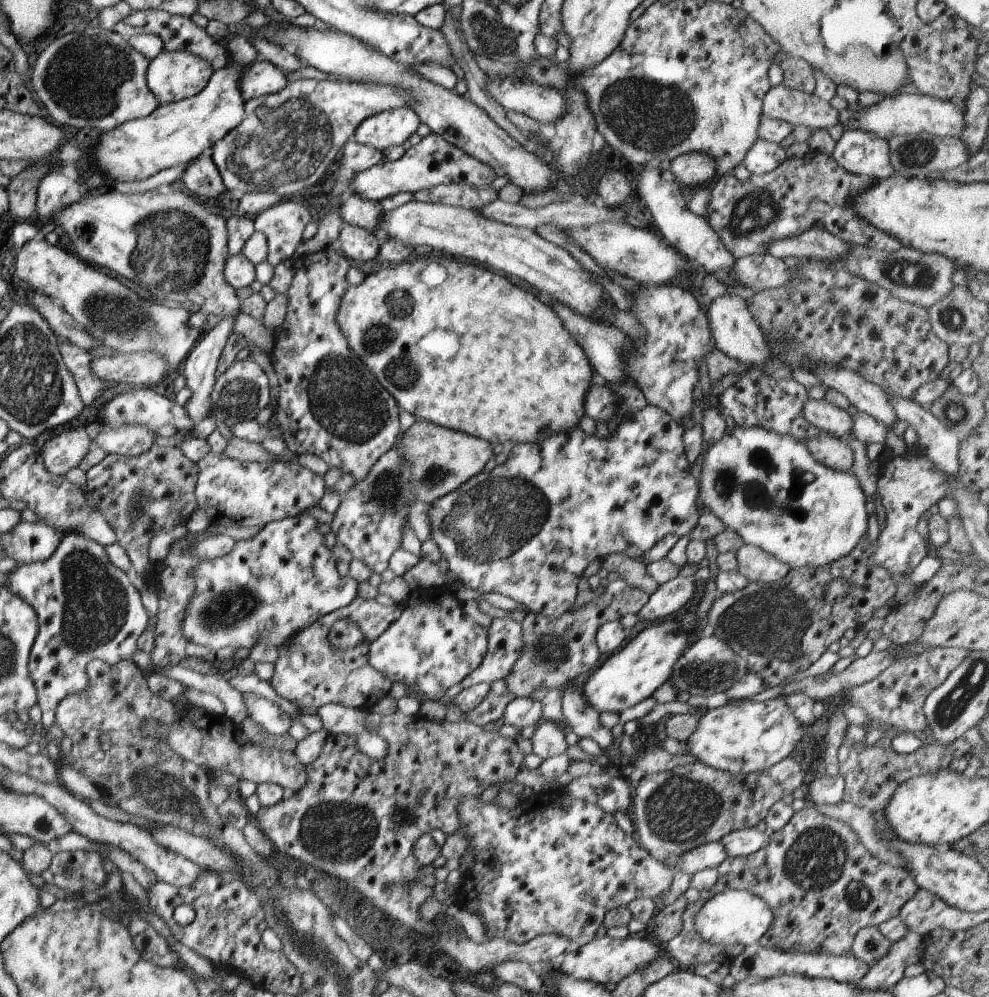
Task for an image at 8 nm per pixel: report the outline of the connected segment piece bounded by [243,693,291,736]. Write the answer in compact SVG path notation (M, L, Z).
M243 693L243 702L247 708L247 717L264 731L275 736L287 733L291 718L288 714L283 713L276 704L251 693Z

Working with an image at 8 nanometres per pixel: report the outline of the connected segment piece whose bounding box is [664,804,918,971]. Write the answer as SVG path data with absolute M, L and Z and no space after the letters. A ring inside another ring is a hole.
M808 804L793 812L783 828L769 833L769 840L757 852L745 857L726 857L716 866L716 871L717 882L709 890L699 892L695 902L686 904L678 936L670 950L664 953L676 969L692 971L698 964L719 958L729 961L744 949L742 945L732 945L717 957L711 954L711 944L695 932L695 914L709 898L723 890L746 890L767 903L773 920L759 938L759 946L785 952L824 952L843 956L849 952L851 941L860 928L877 926L897 917L901 906L918 889L905 869L891 867L869 854L847 823L825 816ZM810 922L813 922L811 936L807 932Z

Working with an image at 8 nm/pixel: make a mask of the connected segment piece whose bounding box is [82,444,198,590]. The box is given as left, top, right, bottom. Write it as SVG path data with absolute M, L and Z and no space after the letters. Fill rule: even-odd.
M154 444L139 456L107 454L95 466L86 471L82 487L86 498L113 528L115 543L127 554L131 575L139 590L147 590L144 577L151 562L148 543L157 532L169 532L177 524L184 524L198 507L194 495L198 468L189 461L177 446Z

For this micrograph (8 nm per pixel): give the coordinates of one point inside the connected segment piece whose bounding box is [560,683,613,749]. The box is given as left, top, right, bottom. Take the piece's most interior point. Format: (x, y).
(580, 718)

